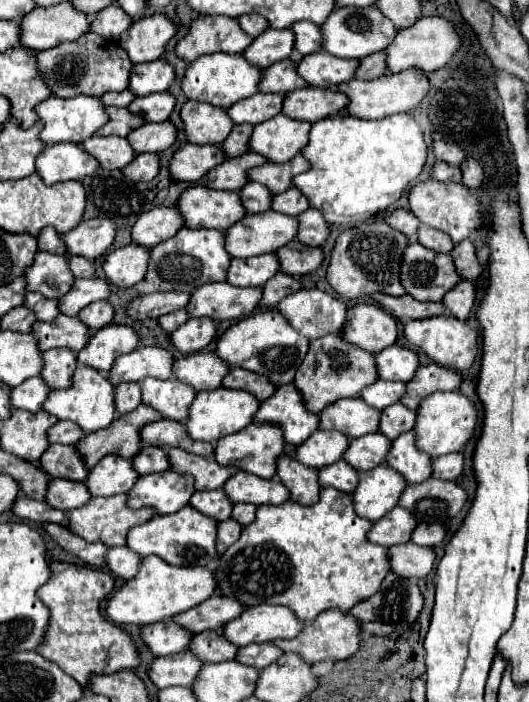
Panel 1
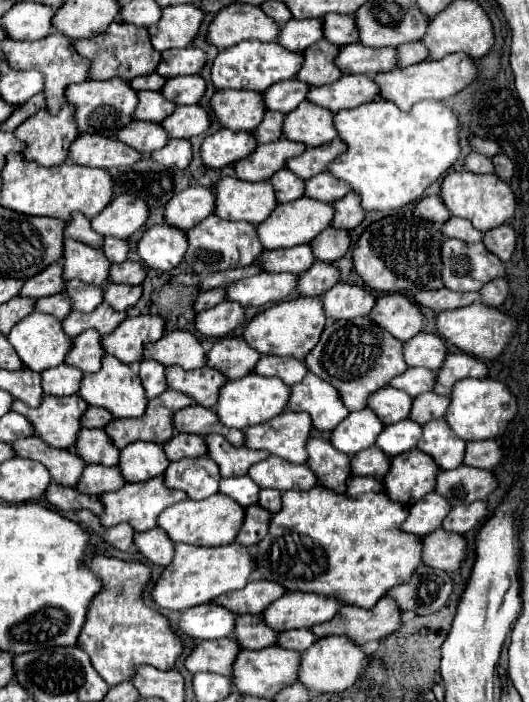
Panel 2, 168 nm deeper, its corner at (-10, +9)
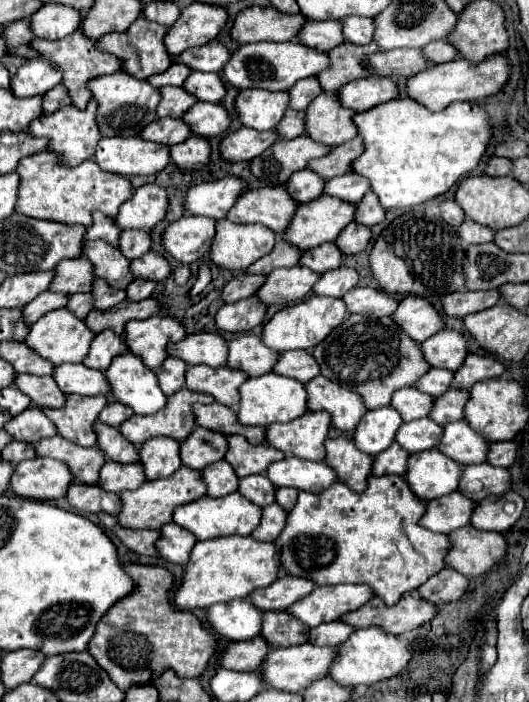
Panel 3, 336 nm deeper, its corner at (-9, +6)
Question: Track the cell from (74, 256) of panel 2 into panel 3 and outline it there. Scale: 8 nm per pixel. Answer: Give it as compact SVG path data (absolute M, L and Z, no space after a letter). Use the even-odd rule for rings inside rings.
M85 241L83 257L91 261L95 279L105 279L111 287L125 289L133 275L129 271L129 259L125 259L117 247L105 241Z

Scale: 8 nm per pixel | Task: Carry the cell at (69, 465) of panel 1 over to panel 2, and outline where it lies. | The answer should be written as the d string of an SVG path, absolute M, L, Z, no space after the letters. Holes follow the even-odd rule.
M82 428L76 442L76 452L88 464L104 466L116 466L120 456L120 450L114 446L104 428Z

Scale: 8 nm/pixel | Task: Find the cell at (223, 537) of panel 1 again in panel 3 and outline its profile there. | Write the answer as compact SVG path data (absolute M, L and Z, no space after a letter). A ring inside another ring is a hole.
M277 503L263 507L263 515L261 515L261 523L259 527L251 533L253 539L257 541L275 541L277 535L281 533L281 527L285 527L285 511L281 511L281 507L277 507Z

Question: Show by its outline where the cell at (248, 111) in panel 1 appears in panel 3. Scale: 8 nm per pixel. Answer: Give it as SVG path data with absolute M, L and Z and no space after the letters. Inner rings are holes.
M315 77L301 79L293 87L289 87L289 109L295 111L305 111L305 107L321 93L321 87L317 85Z

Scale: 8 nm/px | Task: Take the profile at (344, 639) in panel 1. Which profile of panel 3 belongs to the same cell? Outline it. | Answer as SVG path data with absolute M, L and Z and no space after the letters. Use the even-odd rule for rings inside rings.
M407 593L393 607L385 607L381 599L373 597L363 607L341 617L339 621L351 625L353 629L381 627L385 633L399 635L431 621L433 613L435 613L433 603L421 603L421 599Z

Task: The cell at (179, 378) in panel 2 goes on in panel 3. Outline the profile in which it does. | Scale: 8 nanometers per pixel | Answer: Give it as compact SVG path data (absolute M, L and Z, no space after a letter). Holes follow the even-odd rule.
M195 365L187 367L185 373L185 387L197 393L213 395L217 403L227 405L231 409L237 409L237 387L247 379L247 375L241 375L239 371L233 371L231 367L205 367Z

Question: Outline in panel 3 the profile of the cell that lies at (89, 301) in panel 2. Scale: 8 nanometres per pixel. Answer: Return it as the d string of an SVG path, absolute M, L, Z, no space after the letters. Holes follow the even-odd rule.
M103 279L93 281L91 295L95 299L95 303L93 303L95 311L105 311L105 309L109 309L109 307L113 307L113 305L117 305L117 303L121 303L125 299L123 289L113 289Z

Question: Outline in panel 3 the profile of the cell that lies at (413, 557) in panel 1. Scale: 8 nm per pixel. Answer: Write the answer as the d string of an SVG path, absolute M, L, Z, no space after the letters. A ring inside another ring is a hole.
M469 525L451 531L447 537L451 547L445 555L445 565L465 577L487 573L505 555L507 547L501 533L479 531Z

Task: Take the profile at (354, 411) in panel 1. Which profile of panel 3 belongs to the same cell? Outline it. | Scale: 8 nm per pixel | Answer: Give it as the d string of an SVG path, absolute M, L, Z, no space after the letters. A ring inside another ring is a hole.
M403 387L403 389L393 393L391 407L397 409L399 415L403 417L403 421L407 423L407 421L413 421L413 419L427 417L433 401L435 401L435 397L429 397L421 391L417 391L415 387Z

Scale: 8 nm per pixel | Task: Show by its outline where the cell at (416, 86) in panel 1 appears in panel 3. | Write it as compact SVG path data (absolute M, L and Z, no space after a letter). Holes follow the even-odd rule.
M501 55L487 57L481 63L469 63L461 57L457 57L449 63L433 65L417 75L411 75L405 83L405 91L407 91L409 99L425 105L429 111L441 111L443 107L447 107L449 103L455 103L455 101L475 101L475 99L495 95L509 79L509 73L511 73L511 65L509 65L507 57L501 57Z

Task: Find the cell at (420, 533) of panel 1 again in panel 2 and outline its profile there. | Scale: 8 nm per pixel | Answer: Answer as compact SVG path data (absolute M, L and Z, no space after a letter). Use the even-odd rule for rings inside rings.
M476 500L474 504L464 504L464 506L456 506L448 518L444 520L442 528L448 532L458 532L458 534L466 534L470 530L474 530L482 520L488 518L488 504L482 500Z

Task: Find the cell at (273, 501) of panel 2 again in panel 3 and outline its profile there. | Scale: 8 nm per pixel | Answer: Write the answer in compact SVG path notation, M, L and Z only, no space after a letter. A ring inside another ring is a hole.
M281 487L275 491L275 501L277 505L281 505L285 511L291 511L293 509L293 503L297 501L297 489L287 489L287 487Z

